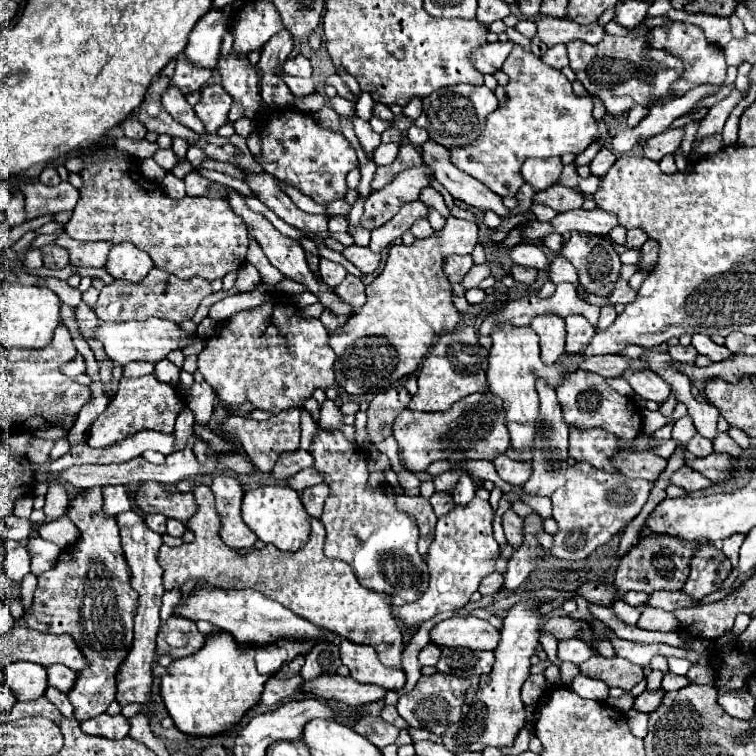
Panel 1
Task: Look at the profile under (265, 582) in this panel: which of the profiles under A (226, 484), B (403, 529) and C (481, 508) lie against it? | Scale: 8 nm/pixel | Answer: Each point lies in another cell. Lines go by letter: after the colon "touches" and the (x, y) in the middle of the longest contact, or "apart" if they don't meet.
A: touches (220, 521)
B: touches (347, 562)
C: touches (397, 618)

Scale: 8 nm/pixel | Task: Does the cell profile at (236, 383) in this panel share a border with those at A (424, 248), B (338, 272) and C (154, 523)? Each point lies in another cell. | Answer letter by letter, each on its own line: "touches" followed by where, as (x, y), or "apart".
A: touches (335, 358)
B: apart
C: apart

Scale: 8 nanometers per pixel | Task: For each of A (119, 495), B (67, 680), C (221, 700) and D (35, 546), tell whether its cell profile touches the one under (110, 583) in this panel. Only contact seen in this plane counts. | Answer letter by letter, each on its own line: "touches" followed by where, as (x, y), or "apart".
A: touches (103, 505)
B: touches (74, 683)
C: apart
D: touches (52, 565)

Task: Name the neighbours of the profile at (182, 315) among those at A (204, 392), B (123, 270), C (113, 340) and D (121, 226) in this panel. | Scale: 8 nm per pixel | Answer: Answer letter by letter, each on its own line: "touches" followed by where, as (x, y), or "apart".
A: apart
B: touches (134, 282)
C: touches (141, 319)
D: touches (182, 278)

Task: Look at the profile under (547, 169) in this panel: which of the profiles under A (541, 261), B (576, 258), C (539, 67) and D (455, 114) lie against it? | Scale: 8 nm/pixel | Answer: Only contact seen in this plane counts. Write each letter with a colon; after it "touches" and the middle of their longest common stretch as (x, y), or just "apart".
A: apart
B: apart
C: touches (534, 157)
D: apart

